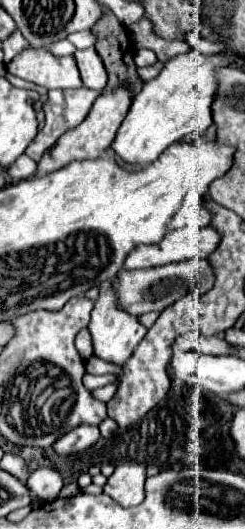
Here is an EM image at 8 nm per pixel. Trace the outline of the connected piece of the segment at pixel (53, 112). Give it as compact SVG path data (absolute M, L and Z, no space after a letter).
M80 87L80 89L54 89L48 95L50 99L44 105L46 125L26 151L30 157L34 157L34 161L40 161L42 153L50 149L60 135L64 135L68 129L74 129L86 119L88 111L92 109L92 103L100 93Z

